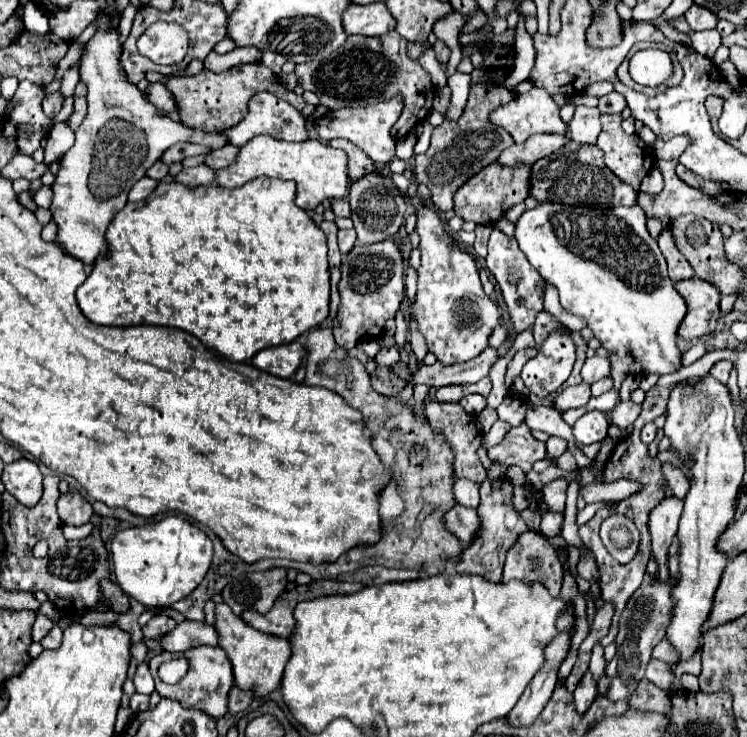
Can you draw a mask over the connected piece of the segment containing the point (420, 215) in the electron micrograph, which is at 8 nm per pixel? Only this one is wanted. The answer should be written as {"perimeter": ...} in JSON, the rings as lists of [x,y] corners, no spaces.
{"perimeter":[[[428,206],[418,210],[416,217],[422,264],[418,268],[418,292],[414,302],[406,308],[406,318],[416,320],[428,350],[436,354],[444,366],[468,362],[488,346],[490,334],[500,324],[498,306],[484,294],[474,258],[454,244],[438,214]]]}

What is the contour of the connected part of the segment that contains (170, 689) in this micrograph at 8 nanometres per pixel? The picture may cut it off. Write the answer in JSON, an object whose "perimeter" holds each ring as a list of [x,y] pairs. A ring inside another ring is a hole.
{"perimeter":[[[198,646],[198,648],[190,648],[186,652],[178,652],[178,654],[170,654],[170,652],[162,652],[158,656],[154,656],[150,662],[150,670],[152,670],[152,676],[156,680],[156,692],[160,692],[160,696],[166,696],[166,698],[176,698],[176,700],[182,700],[182,704],[186,706],[196,706],[196,708],[202,708],[204,712],[208,712],[210,716],[214,716],[216,720],[222,718],[228,710],[228,692],[230,688],[234,686],[234,672],[232,672],[232,662],[228,660],[226,652],[222,652],[222,648],[214,648],[214,646]],[[180,656],[186,656],[190,660],[190,668],[188,668],[188,674],[174,686],[168,686],[164,684],[160,678],[158,678],[158,666],[166,660],[172,660],[172,658],[180,658]]]}

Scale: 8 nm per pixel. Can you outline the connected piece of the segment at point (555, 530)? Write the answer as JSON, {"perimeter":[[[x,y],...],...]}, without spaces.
{"perimeter":[[[546,512],[542,516],[542,526],[540,530],[546,534],[546,536],[558,536],[560,534],[560,528],[562,528],[562,514],[556,514],[556,512]]]}

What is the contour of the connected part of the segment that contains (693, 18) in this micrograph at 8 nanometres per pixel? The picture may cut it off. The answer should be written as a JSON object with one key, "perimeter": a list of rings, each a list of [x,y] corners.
{"perimeter":[[[692,4],[690,10],[684,14],[686,22],[690,24],[692,30],[708,30],[708,28],[716,28],[716,22],[718,22],[718,16],[710,10],[706,10],[704,6],[698,6],[698,4]]]}

